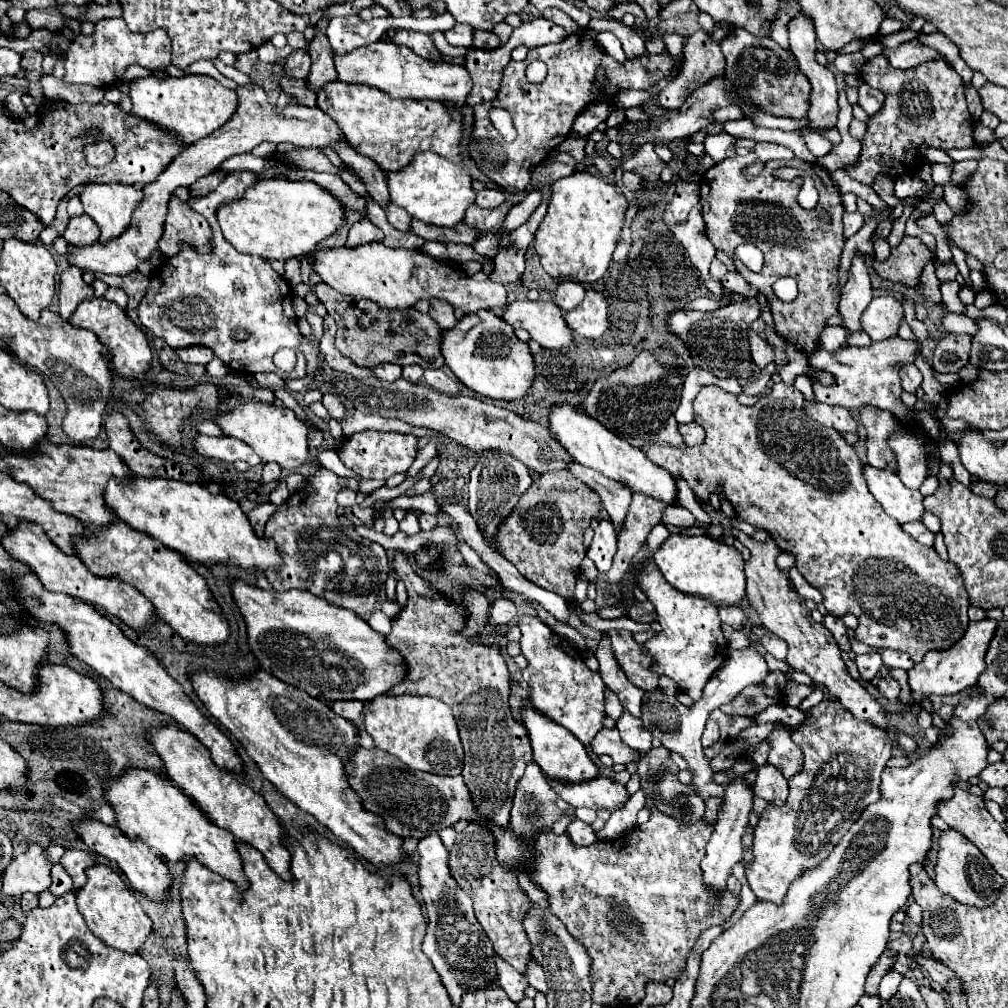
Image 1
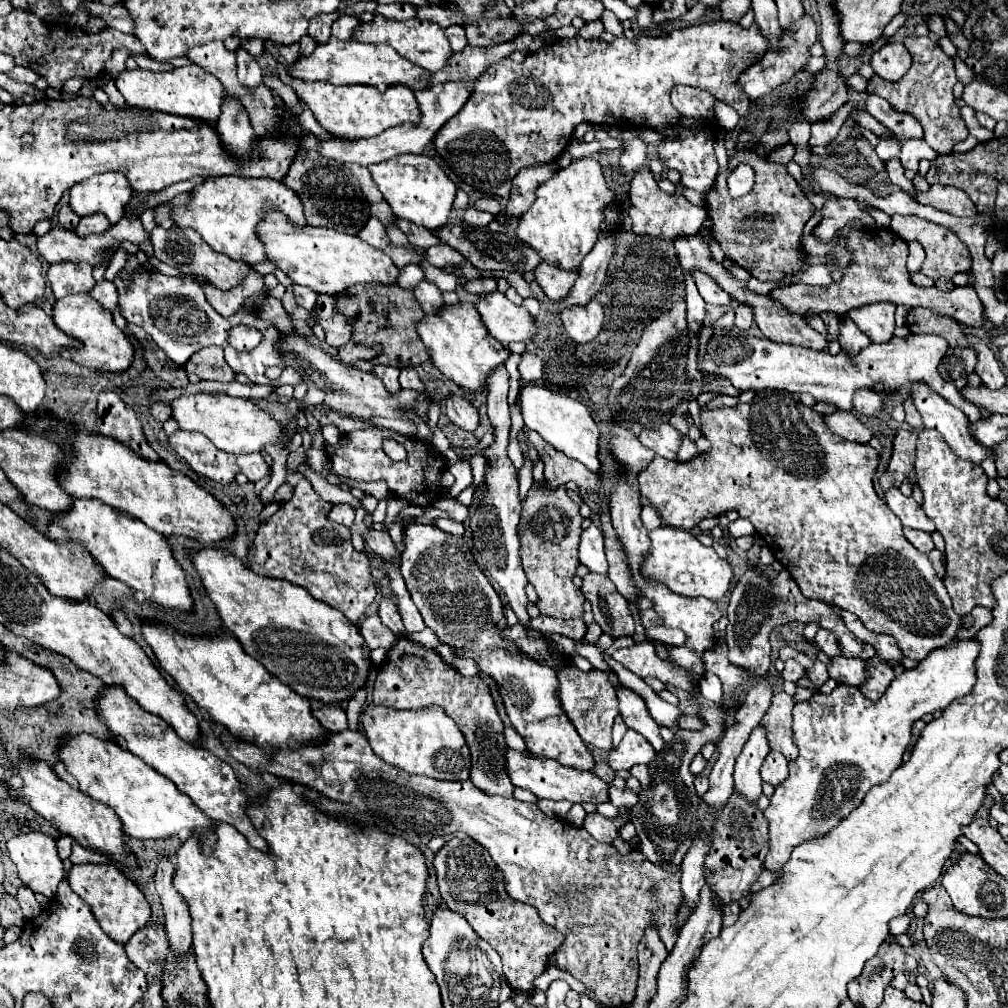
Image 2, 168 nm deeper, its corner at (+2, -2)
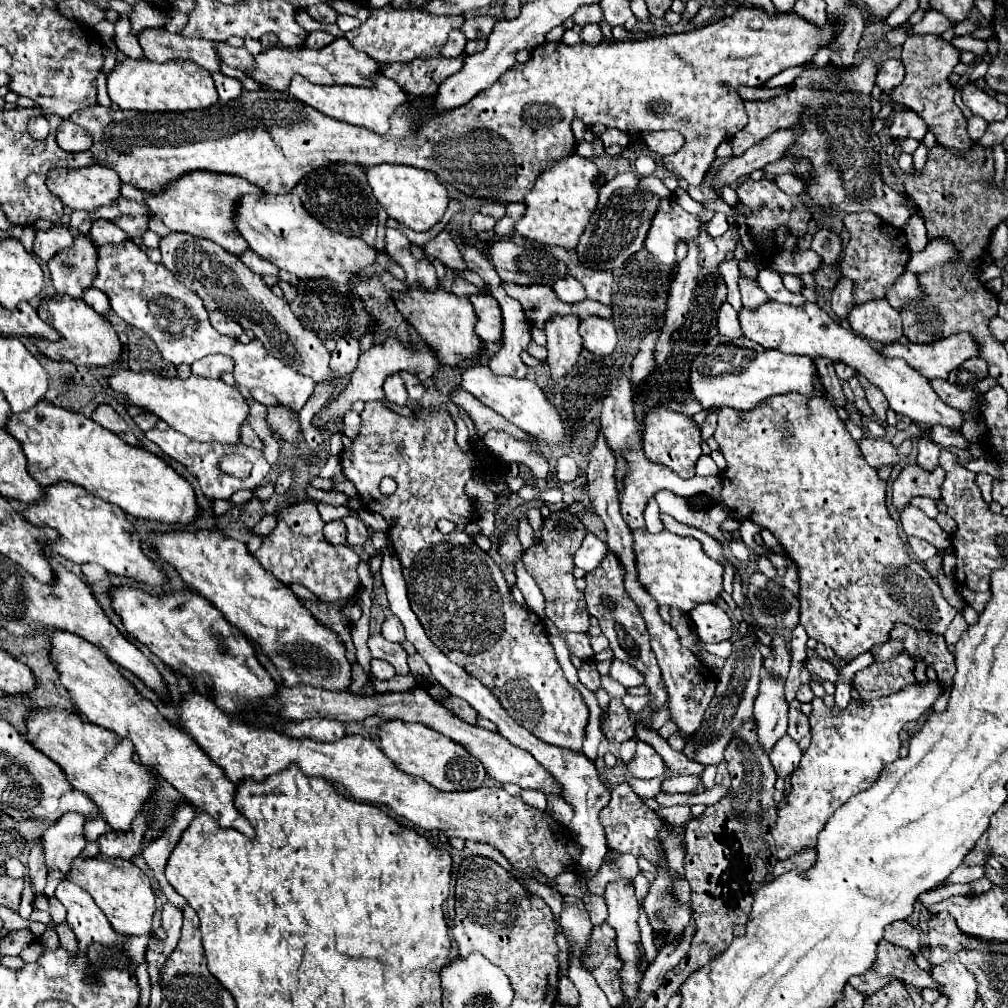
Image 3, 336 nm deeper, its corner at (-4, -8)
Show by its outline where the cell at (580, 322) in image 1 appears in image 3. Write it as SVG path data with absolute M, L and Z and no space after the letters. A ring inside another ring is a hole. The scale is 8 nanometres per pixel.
M590 317L580 321L580 335L584 339L582 347L594 355L608 355L616 347L616 329L610 319Z

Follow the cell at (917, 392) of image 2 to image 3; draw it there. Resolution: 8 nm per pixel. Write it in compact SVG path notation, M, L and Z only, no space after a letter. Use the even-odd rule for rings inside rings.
M768 301L758 307L758 311L742 309L740 325L744 337L748 337L754 343L760 343L768 349L778 349L784 353L794 355L808 355L812 359L816 357L828 357L832 361L844 361L858 373L862 373L870 383L874 383L888 399L890 407L898 415L906 415L912 421L928 423L928 425L944 425L948 429L960 431L964 423L964 413L960 409L952 409L946 403L938 399L938 395L932 391L932 385L926 377L916 373L904 359L884 359L866 339L854 335L852 331L838 325L826 311L820 307L806 303L802 307L794 305L782 305L776 301Z

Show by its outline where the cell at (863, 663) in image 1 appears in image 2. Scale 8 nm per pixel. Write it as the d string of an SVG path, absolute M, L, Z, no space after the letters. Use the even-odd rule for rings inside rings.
M832 657L828 673L834 681L846 685L860 685L866 679L866 663L862 659L848 659L848 657Z

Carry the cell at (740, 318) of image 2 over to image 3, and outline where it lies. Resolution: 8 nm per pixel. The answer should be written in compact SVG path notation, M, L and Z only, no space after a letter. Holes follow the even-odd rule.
M740 277L740 295L742 295L742 305L750 311L756 311L762 303L768 301L768 295L756 285L754 279Z

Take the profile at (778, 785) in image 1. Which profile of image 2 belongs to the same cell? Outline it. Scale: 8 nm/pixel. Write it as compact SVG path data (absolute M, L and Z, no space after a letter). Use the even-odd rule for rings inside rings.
M770 751L768 757L762 763L760 775L766 783L772 783L774 787L780 785L786 777L788 777L788 761L786 757L782 757L782 753L778 751Z

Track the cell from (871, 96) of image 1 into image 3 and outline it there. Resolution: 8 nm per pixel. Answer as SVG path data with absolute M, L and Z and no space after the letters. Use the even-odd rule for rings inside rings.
M896 109L890 119L890 137L912 137L922 141L928 127L920 115L916 115L910 109Z

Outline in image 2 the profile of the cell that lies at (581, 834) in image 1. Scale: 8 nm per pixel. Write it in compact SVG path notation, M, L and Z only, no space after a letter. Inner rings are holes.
M630 809L626 811L626 815L616 815L616 817L604 817L600 815L598 811L596 813L588 813L586 815L586 821L584 821L584 829L596 839L596 841L602 841L602 843L612 843L620 829L630 823Z

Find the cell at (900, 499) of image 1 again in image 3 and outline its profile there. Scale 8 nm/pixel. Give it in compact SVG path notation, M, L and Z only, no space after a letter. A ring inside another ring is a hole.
M904 507L900 513L900 523L902 529L906 531L906 535L914 535L920 539L926 539L928 543L932 543L938 553L944 551L946 547L950 547L950 535L938 525L936 519L928 519L918 507Z

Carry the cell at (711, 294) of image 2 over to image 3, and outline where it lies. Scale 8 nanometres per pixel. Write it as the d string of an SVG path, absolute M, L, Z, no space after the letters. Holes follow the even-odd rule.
M724 301L720 305L720 311L718 311L718 331L720 331L720 335L726 335L726 337L740 337L742 335L738 313L732 309L732 305L728 301Z

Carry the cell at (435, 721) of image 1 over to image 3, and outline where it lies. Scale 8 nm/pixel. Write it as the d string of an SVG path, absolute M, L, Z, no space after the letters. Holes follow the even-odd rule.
M388 719L378 727L378 741L378 747L388 759L392 759L392 763L400 771L414 777L422 777L440 791L470 791L484 785L484 765L474 755L468 755L464 747L452 743L450 739L444 739L444 735L432 731L430 727L424 727L422 723L404 723L402 719Z

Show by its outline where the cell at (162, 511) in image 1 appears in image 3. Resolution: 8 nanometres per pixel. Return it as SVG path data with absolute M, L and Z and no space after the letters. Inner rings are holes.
M46 401L30 411L10 415L6 429L22 443L28 459L28 473L42 485L76 483L90 495L96 495L136 519L148 519L168 525L192 525L198 519L198 499L194 487L178 475L162 457L124 443L118 435L106 431L84 415L72 415Z

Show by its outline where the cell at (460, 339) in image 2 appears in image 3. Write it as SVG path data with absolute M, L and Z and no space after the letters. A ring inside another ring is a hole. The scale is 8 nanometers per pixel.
M418 287L408 289L406 293L392 293L392 299L404 319L416 329L420 339L436 353L442 365L458 367L462 361L476 359L484 353L484 345L476 335L476 315L474 307L466 297L456 297L454 293L444 291L442 287L434 293L422 291Z

